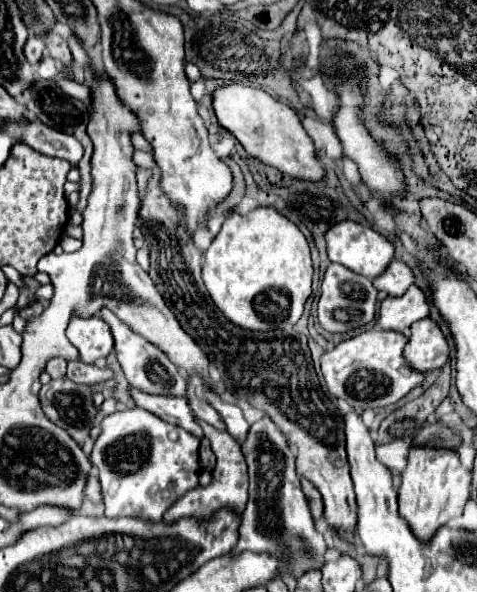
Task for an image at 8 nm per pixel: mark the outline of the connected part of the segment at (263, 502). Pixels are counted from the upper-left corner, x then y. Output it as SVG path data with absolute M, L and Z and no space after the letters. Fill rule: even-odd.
M262 417L260 421L252 423L242 443L242 453L250 473L250 499L242 513L240 539L236 549L264 549L268 553L276 553L276 557L296 557L296 535L302 535L308 545L312 545L314 555L312 561L298 561L296 565L292 565L290 573L300 575L312 567L320 567L324 563L326 543L322 533L318 533L314 527L308 501L300 489L300 481L296 475L294 453L290 451L284 433L270 417Z

